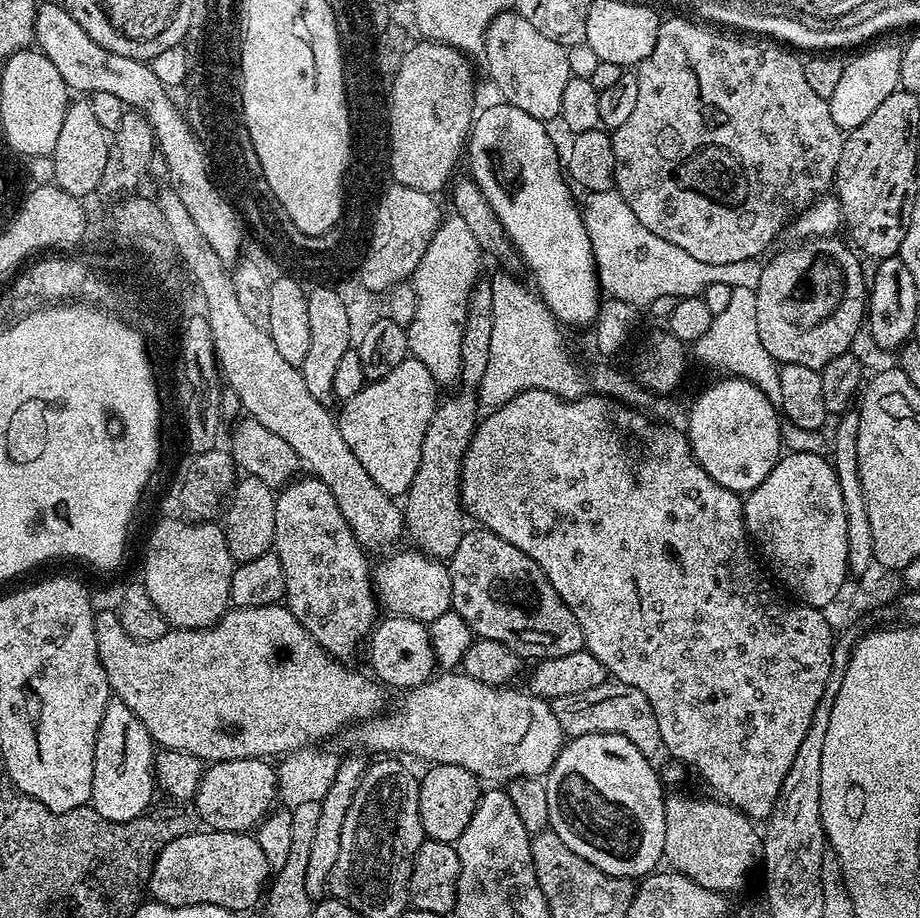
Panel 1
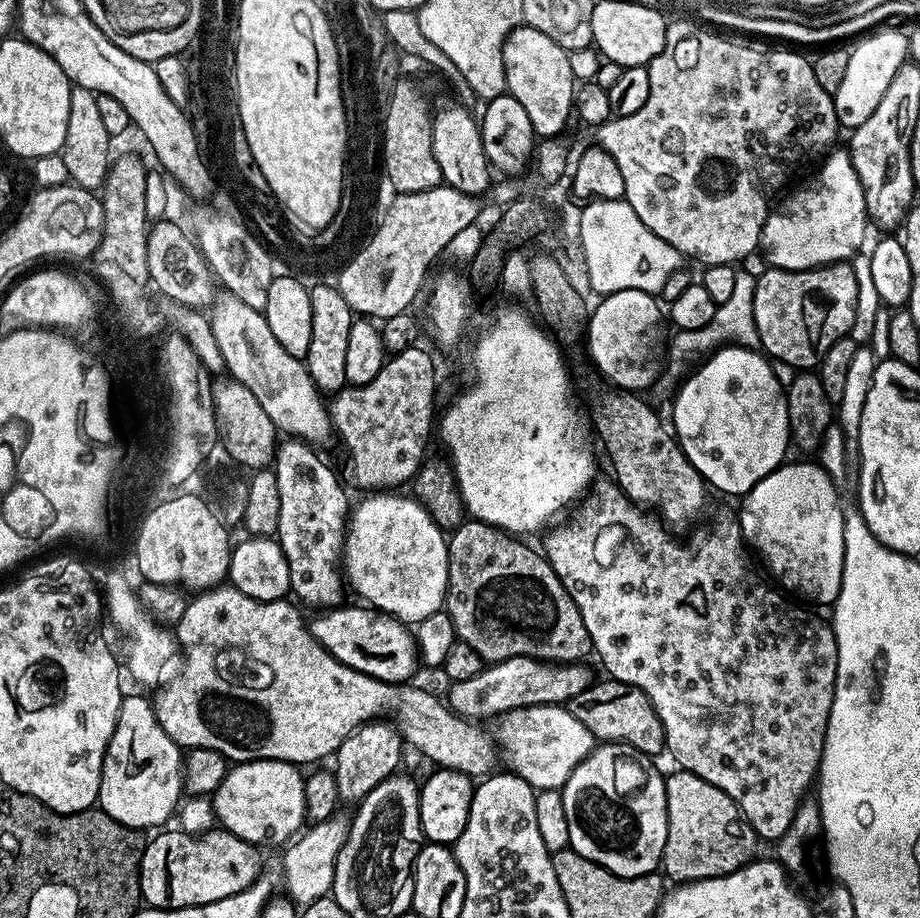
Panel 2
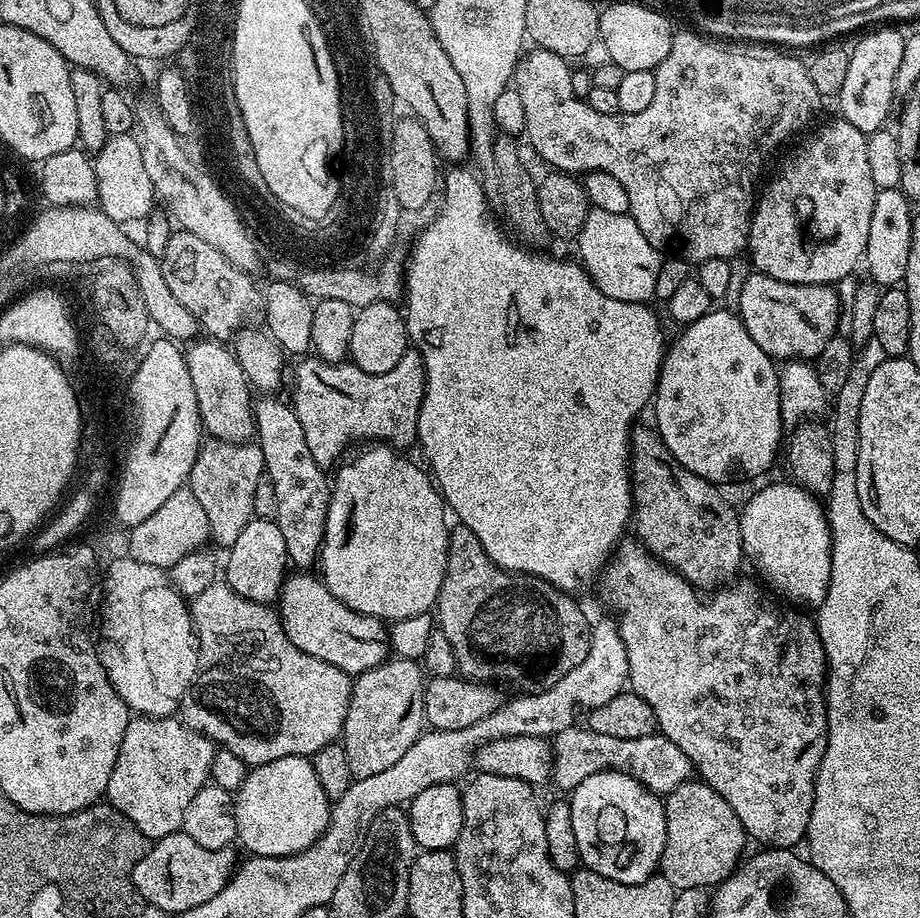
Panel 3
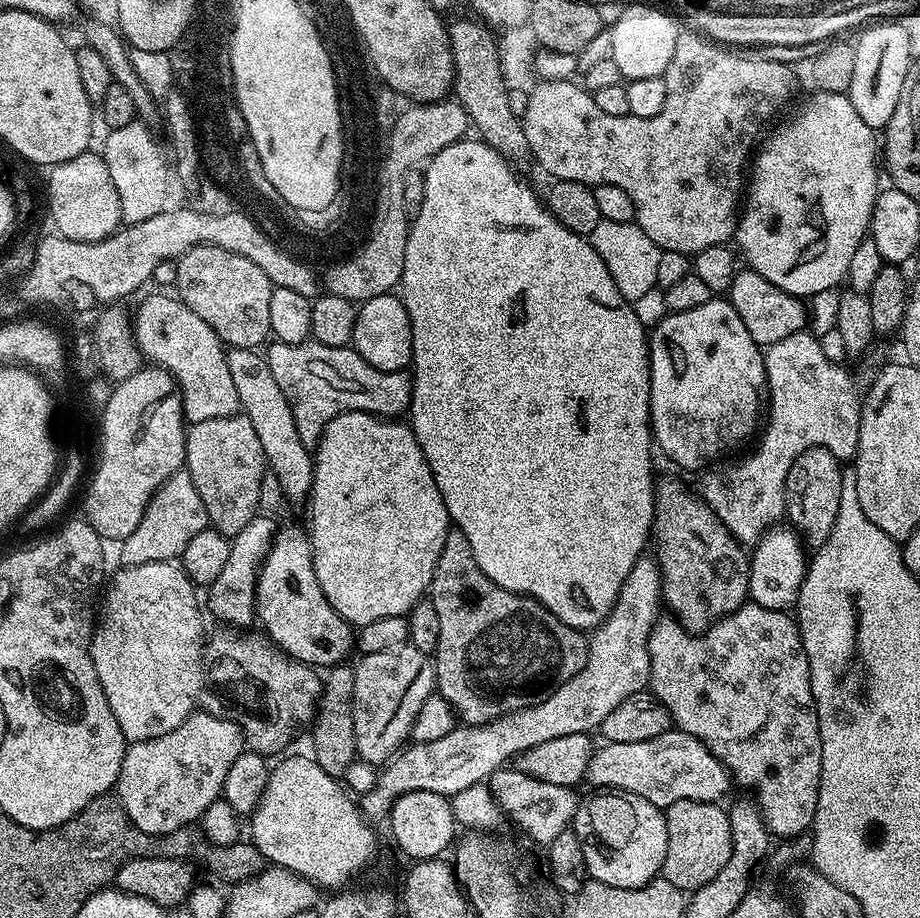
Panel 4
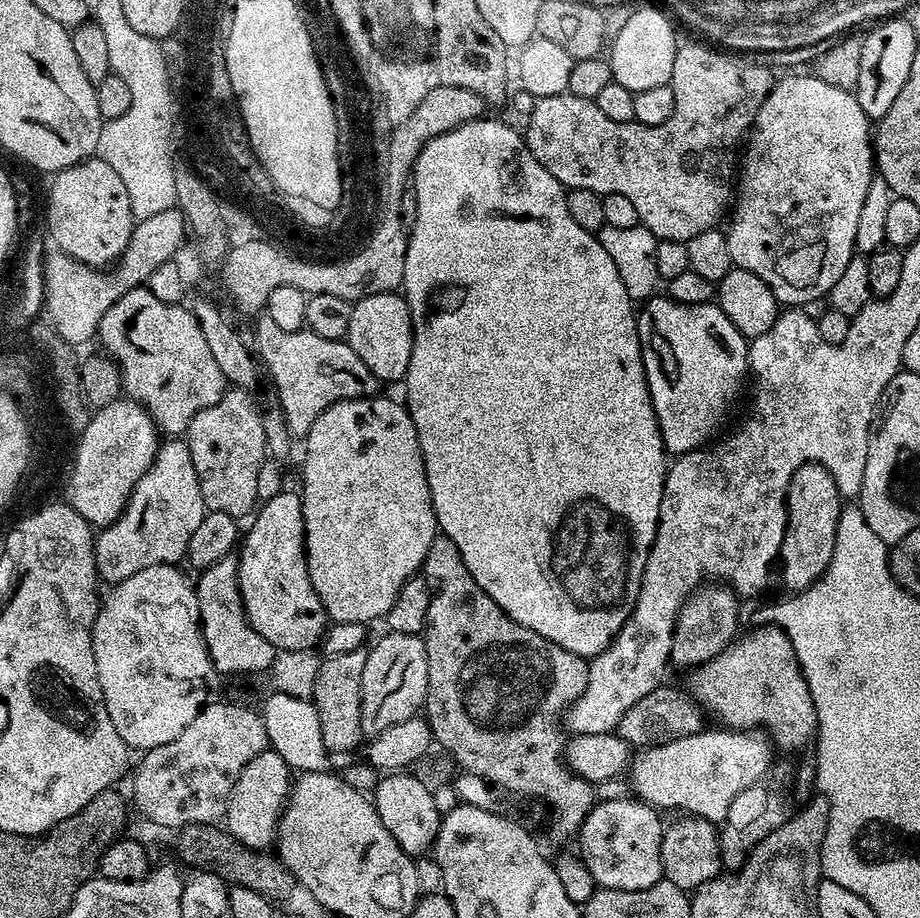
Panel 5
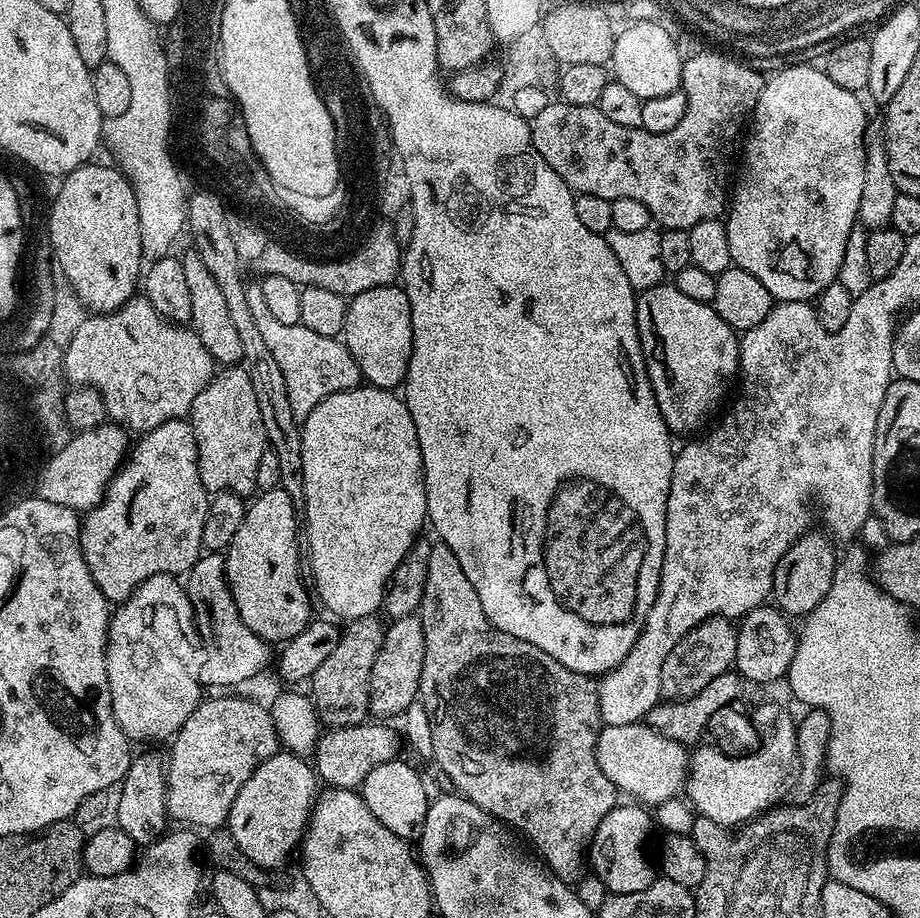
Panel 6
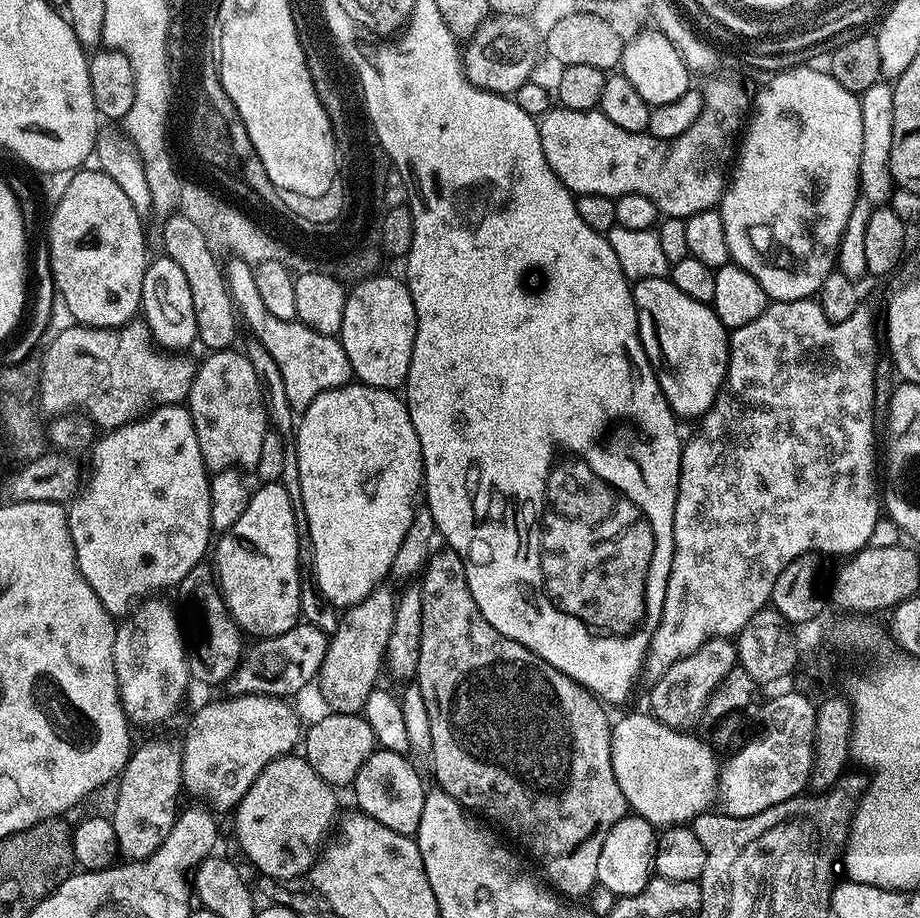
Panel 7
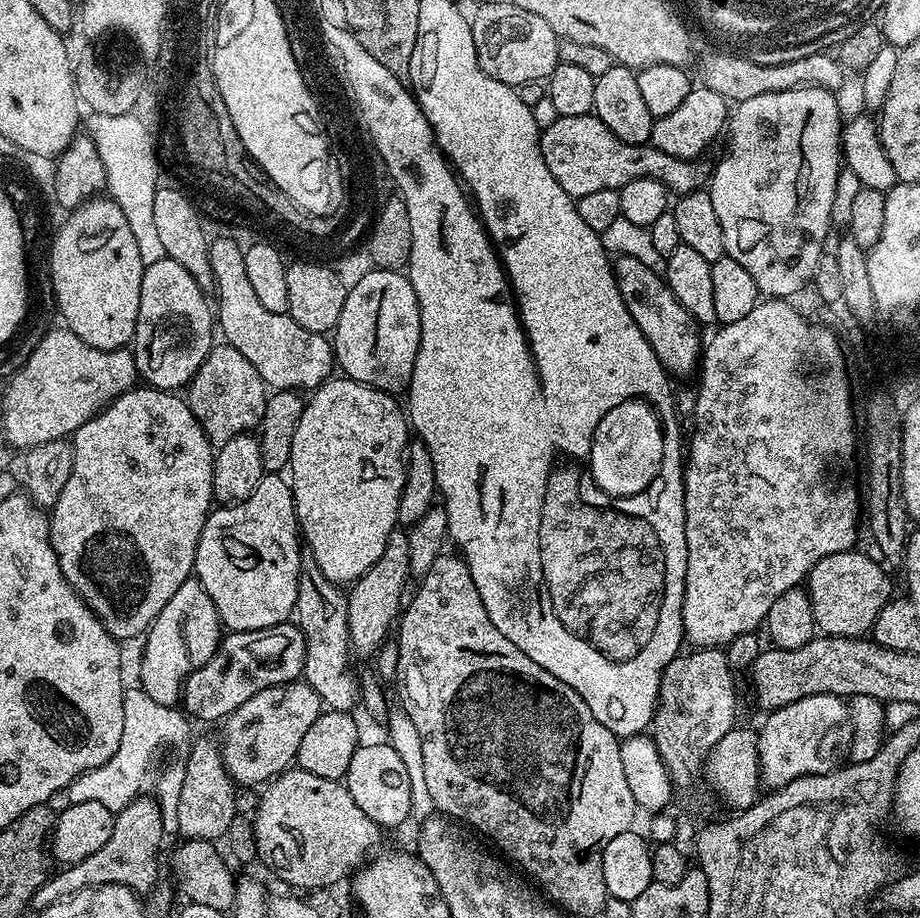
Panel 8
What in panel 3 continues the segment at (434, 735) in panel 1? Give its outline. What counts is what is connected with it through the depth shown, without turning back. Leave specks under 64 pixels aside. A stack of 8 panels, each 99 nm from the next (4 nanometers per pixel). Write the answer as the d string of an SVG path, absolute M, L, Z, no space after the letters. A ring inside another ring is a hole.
M573 726L557 732L554 737L552 780L560 788L577 788L590 774L599 772L627 772L642 786L657 794L674 791L682 782L693 779L694 769L690 758L670 742L670 738L653 734L646 738L610 738L610 734L598 734L587 726Z

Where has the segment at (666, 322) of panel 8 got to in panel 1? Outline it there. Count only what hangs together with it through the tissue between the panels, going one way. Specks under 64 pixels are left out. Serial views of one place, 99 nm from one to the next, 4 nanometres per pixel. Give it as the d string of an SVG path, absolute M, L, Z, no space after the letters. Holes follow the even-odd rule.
M726 378L717 384L712 384L692 404L692 409L686 412L686 435L696 461L704 467L706 474L731 492L747 494L753 492L764 481L766 474L774 470L780 461L780 424L782 416L777 405L754 384L746 379Z

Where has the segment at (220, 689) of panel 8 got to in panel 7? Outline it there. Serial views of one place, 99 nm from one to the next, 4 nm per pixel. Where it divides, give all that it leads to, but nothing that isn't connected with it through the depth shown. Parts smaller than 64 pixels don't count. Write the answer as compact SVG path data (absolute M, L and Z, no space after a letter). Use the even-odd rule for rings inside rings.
M307 622L296 624L284 634L263 637L243 653L239 665L225 681L224 688L231 697L267 695L292 698L317 679L325 660L328 641L327 633Z

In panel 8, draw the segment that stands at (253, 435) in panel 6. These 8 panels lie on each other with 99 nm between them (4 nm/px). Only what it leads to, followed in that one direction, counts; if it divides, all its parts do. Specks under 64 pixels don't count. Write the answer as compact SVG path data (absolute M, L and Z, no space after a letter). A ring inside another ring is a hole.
M223 342L208 351L207 358L186 386L186 399L194 418L214 446L230 442L230 438L251 433L259 425L270 395L264 380L250 362L235 348Z

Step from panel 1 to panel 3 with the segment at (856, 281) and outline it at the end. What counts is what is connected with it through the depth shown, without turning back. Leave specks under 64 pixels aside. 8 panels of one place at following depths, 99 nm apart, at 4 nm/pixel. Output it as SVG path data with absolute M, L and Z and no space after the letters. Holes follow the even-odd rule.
M752 270L742 286L738 315L746 326L750 338L762 346L766 355L773 361L787 362L789 360L815 361L816 355L830 342L830 338L837 335L840 324L840 307L842 301L837 289L831 284L791 284L778 282L778 278L770 278L766 274Z

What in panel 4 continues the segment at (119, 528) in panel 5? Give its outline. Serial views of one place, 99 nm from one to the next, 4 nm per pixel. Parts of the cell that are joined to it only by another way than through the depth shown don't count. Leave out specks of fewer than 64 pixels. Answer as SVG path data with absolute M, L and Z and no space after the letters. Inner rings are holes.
M181 470L174 473L152 495L142 514L142 522L138 522L138 530L134 530L134 534L130 534L119 545L120 556L125 565L175 561L183 557L190 538L207 527L209 523L206 506L202 506L202 498L198 498L198 490L194 490L190 474Z

